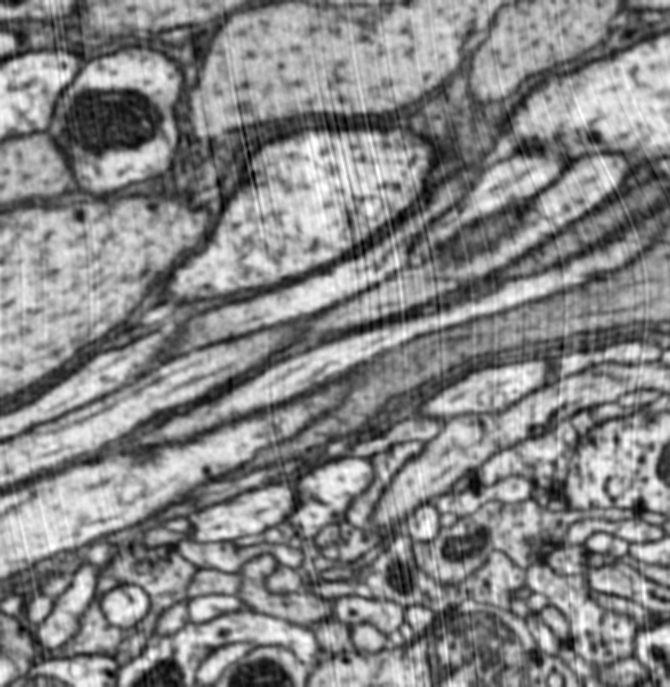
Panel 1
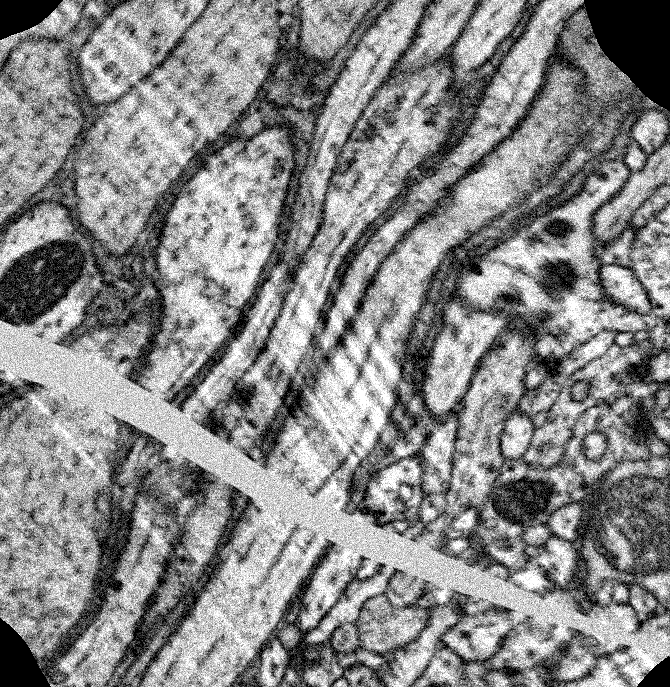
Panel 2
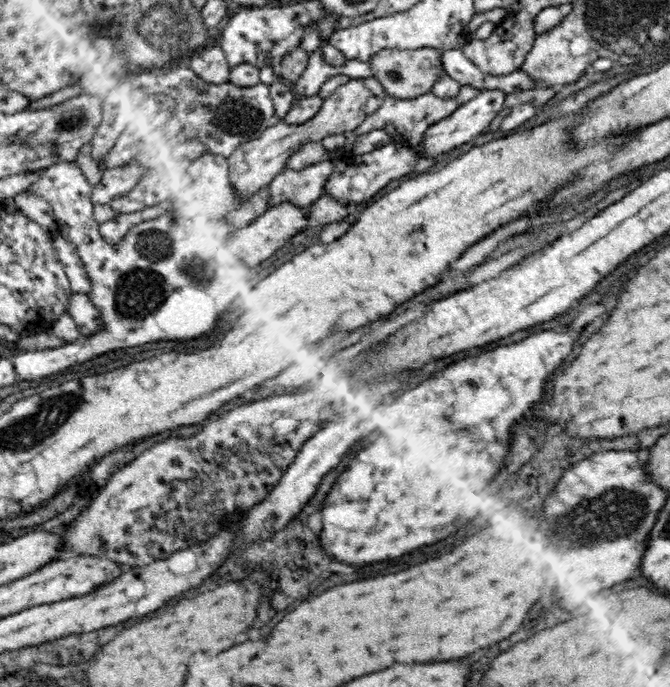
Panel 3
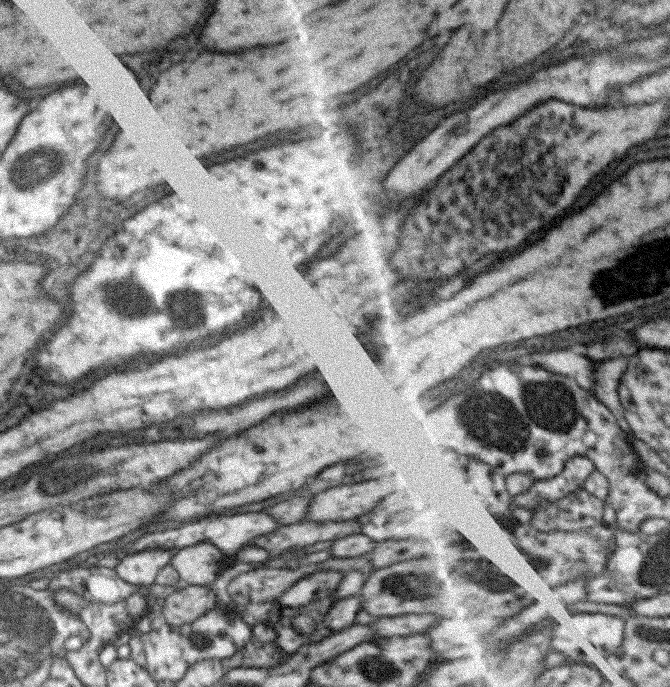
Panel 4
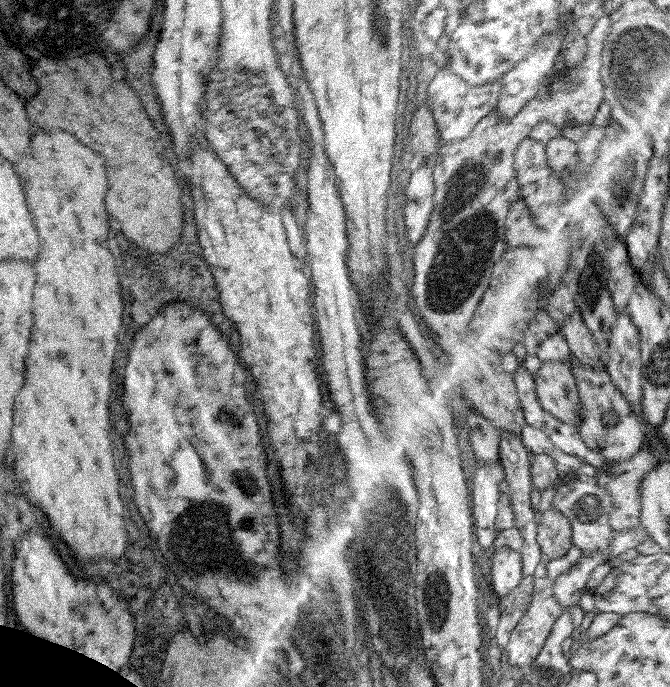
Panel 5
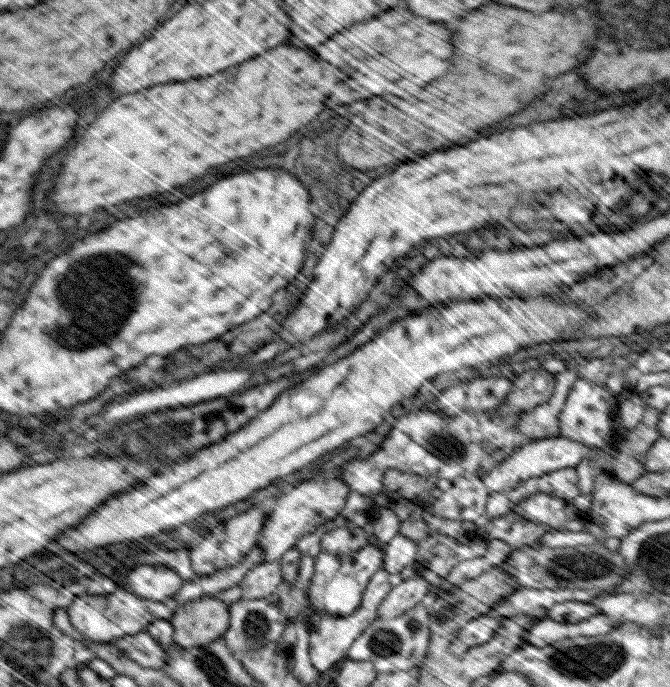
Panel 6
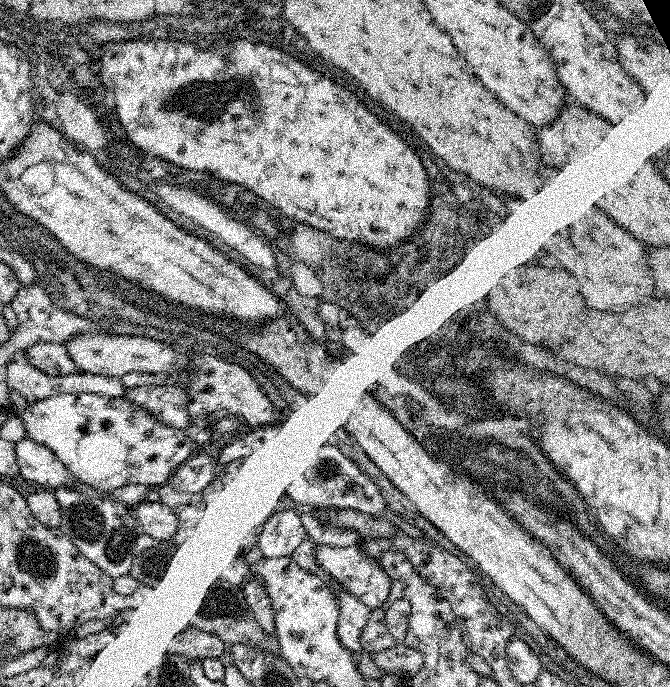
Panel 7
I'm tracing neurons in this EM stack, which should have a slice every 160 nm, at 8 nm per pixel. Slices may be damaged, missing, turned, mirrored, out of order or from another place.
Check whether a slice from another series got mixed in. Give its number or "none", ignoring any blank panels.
none

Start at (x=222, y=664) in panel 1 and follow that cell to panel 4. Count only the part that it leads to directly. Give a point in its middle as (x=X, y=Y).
(x=166, y=656)

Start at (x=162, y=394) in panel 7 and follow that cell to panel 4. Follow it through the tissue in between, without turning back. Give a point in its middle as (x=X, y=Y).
(x=318, y=585)

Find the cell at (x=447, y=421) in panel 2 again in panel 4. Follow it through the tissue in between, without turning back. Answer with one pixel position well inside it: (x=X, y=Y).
(x=287, y=537)

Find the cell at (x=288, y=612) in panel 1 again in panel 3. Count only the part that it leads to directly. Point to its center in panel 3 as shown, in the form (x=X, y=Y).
(x=407, y=74)

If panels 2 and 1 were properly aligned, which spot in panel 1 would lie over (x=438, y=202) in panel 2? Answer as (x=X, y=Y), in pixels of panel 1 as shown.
(x=504, y=310)

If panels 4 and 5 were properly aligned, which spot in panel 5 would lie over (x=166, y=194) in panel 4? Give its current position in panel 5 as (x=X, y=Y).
(x=123, y=448)

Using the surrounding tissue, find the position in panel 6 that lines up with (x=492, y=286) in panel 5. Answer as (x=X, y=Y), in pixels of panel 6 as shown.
(x=448, y=478)

